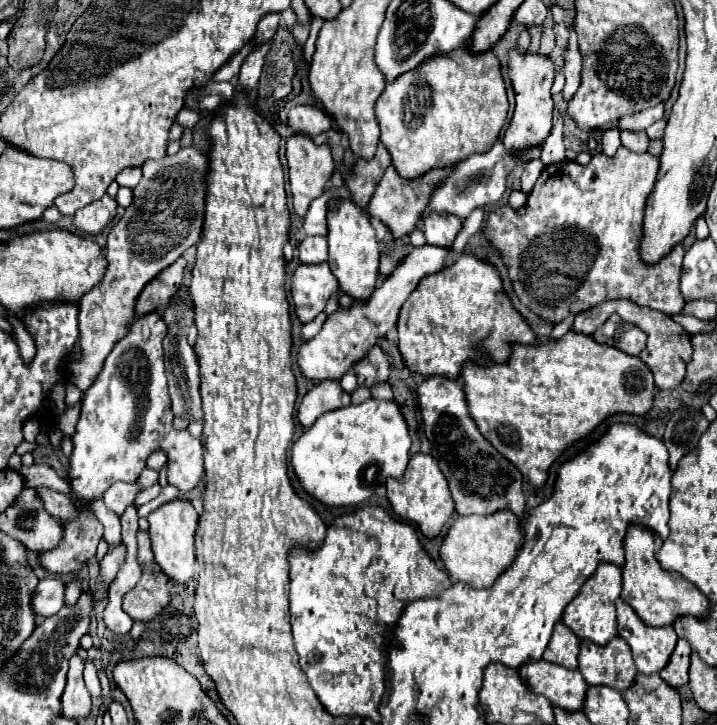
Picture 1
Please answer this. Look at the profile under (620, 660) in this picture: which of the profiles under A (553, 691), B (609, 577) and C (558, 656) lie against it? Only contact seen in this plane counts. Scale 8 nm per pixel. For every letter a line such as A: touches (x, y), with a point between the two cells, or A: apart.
A: touches (583, 677)
B: touches (598, 644)
C: touches (578, 654)

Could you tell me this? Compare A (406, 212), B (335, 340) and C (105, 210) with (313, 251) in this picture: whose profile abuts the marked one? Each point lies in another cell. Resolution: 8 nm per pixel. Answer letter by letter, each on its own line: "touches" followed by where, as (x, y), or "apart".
A: apart
B: apart
C: apart

